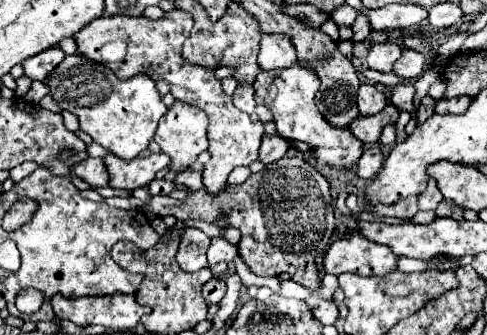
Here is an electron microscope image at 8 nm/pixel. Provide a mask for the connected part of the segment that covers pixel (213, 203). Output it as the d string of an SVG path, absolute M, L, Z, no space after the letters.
M301 155L271 163L263 171L253 173L245 183L225 183L217 195L199 189L189 191L181 201L167 195L151 197L145 211L153 211L159 217L173 215L179 221L207 221L211 225L225 221L229 227L241 231L239 255L255 275L273 277L289 273L295 283L311 289L321 283L317 259L323 255L325 247L329 247L329 239L335 231L329 183L315 167L305 163Z

